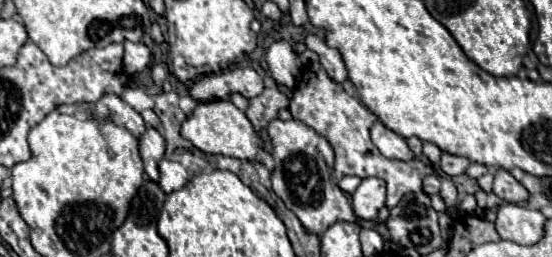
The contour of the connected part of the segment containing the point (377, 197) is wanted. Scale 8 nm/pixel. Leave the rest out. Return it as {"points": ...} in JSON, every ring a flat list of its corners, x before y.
{"points":[[377,177,363,179,357,191,351,195,351,207,355,217,373,219,377,211,385,205,385,183]]}

